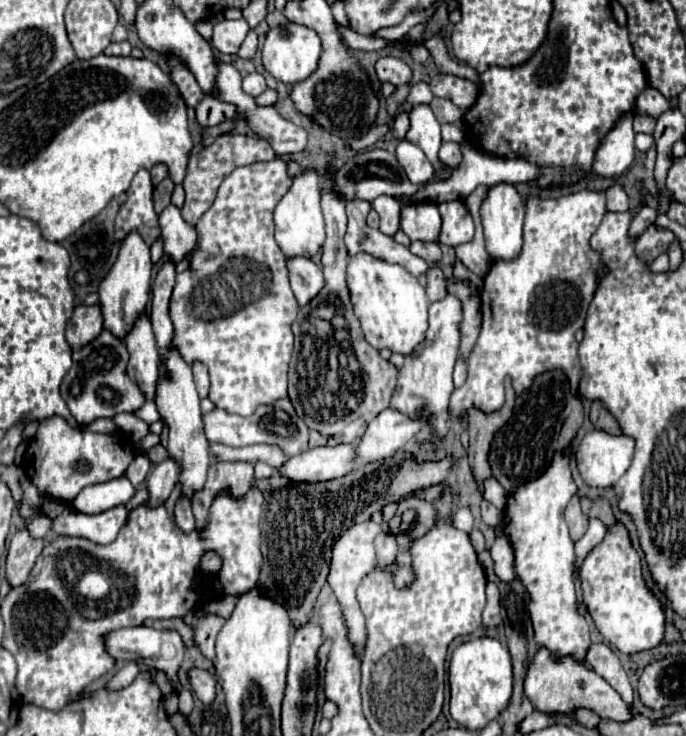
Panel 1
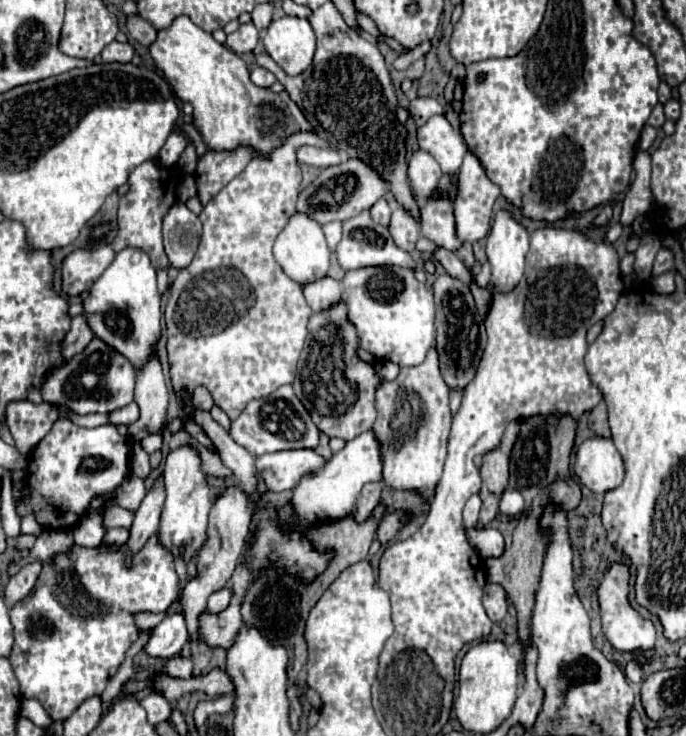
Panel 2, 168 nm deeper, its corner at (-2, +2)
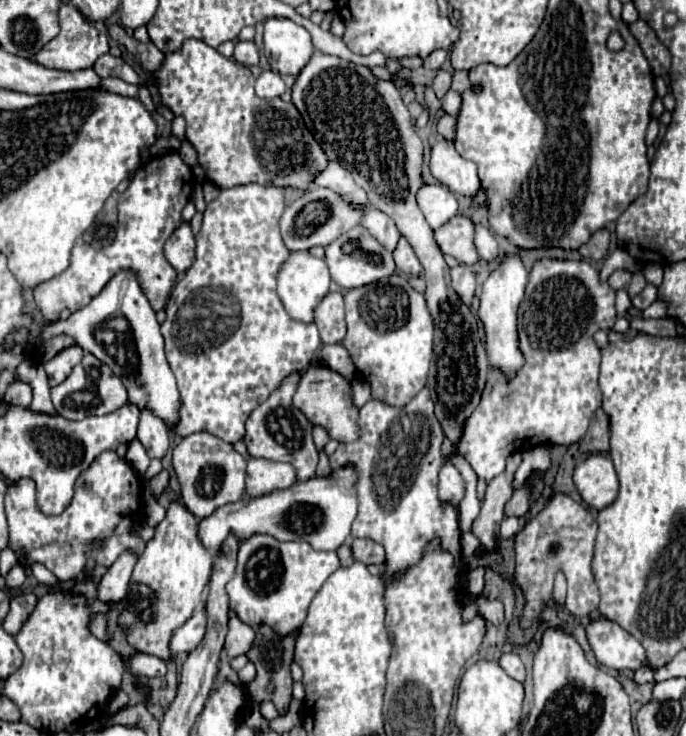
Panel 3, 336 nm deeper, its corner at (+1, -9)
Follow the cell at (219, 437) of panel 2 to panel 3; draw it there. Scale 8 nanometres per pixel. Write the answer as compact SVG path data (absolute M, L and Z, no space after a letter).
M254 535L240 543L236 575L226 585L230 609L254 629L270 625L276 635L290 635L302 627L310 601L338 567L336 551L316 551L306 541L282 543L270 535Z

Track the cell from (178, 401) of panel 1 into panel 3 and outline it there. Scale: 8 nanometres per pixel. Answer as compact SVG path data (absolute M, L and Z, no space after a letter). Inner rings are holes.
M182 501L170 503L164 521L160 521L156 525L154 539L148 541L144 553L138 557L132 579L130 579L130 587L148 585L150 589L154 589L156 599L154 599L154 603L150 603L146 599L140 599L138 595L130 593L130 597L132 597L130 605L118 615L118 627L124 629L128 643L136 651L154 655L154 657L162 659L164 663L170 663L174 659L174 655L168 647L170 635L174 635L174 631L178 627L182 627L182 623L186 623L186 619L190 619L194 609L198 605L202 605L204 587L210 579L212 561L214 561L214 553L208 551L198 539L198 519L182 505ZM148 607L152 607L152 619L144 621L140 617L140 613Z

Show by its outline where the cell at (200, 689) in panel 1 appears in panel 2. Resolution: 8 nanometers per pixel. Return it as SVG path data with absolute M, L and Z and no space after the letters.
M175 656L175 658L167 660L165 672L167 672L169 676L175 676L175 678L191 678L191 676L193 676L193 664L191 664L189 658Z

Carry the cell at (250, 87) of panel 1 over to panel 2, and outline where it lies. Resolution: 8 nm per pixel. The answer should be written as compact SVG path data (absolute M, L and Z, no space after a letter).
M257 66L257 68L251 72L251 82L253 82L255 86L269 88L269 86L275 82L275 76L273 76L269 70L265 70L265 68Z

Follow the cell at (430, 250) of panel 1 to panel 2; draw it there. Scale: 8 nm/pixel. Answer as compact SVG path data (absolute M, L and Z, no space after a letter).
M437 248L437 250L433 252L433 258L435 258L437 262L441 262L441 266L443 266L443 268L447 270L447 274L451 274L453 278L463 280L465 284L471 282L471 274L469 274L469 270L463 266L463 262L461 262L451 250Z

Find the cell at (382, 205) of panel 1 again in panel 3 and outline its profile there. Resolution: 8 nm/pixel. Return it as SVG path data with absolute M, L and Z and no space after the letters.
M402 237L396 251L394 251L394 261L398 271L406 273L406 275L420 275L422 273L422 265L414 253L414 249L410 247L410 243Z

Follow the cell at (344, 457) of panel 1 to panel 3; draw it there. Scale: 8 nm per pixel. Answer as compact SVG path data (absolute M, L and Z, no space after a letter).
M248 459L246 493L252 497L268 495L274 489L286 489L296 483L296 471L290 463L278 463L268 459Z

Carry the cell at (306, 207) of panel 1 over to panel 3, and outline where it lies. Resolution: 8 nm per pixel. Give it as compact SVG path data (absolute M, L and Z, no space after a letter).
M308 251L290 253L290 259L282 265L280 275L278 275L278 295L282 299L286 313L294 321L312 323L314 321L314 309L328 295L328 291L330 291L330 273L328 273L324 259L312 257Z

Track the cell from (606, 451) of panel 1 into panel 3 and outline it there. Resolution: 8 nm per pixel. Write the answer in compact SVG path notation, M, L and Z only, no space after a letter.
M590 455L574 471L574 483L582 501L592 509L608 507L618 495L618 477L608 455Z

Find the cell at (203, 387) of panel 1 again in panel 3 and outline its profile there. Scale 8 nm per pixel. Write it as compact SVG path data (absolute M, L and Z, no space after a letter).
M194 433L180 439L174 449L174 471L180 481L180 495L184 507L198 519L212 515L218 507L238 501L244 497L244 477L246 477L246 459L224 443L222 439L210 433Z

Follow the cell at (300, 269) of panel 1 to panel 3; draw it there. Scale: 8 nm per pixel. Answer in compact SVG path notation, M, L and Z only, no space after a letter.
M328 293L316 307L316 327L322 343L340 343L346 335L344 297L342 293Z

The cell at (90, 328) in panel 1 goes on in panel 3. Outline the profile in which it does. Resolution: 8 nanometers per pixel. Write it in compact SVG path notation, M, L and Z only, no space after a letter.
M74 345L74 347L64 349L62 353L58 353L52 361L48 361L48 363L44 365L44 369L46 369L46 373L48 373L50 387L56 387L58 383L62 383L62 381L70 375L70 371L82 361L82 357L84 357L82 349L80 349L78 345Z

